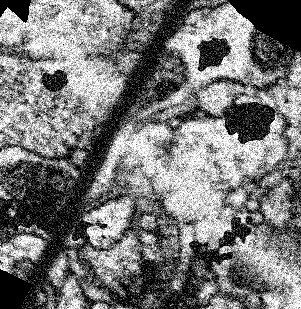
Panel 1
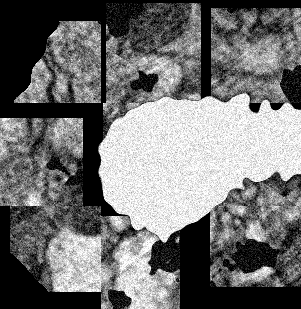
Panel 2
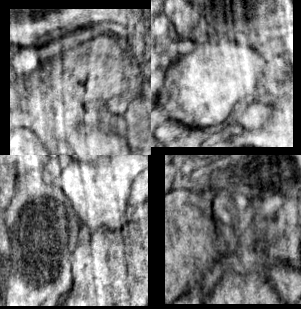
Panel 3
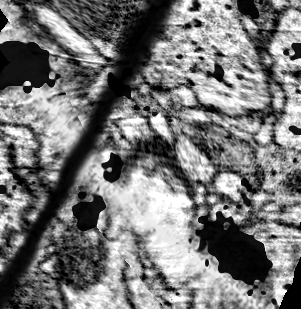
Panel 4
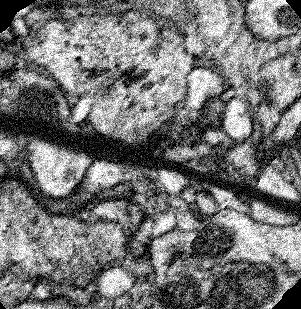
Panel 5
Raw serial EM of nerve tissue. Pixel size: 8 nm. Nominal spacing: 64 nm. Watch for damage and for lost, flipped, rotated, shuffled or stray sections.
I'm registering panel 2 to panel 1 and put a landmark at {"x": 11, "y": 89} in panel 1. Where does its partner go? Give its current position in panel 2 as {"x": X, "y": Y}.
{"x": 87, "y": 60}

